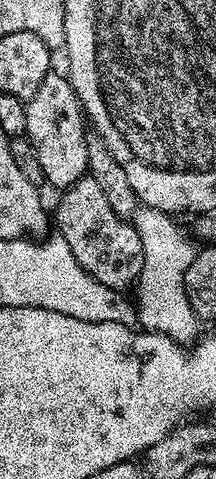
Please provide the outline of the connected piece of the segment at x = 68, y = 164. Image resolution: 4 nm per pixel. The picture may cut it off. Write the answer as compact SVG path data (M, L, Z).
M50 70L47 78L43 78L39 85L39 90L35 90L35 94L26 103L25 109L25 136L31 142L31 146L35 146L35 154L39 154L39 166L43 166L45 184L54 184L57 190L70 188L89 172L89 168L85 145L87 120L68 75L61 73L60 76L57 70Z

